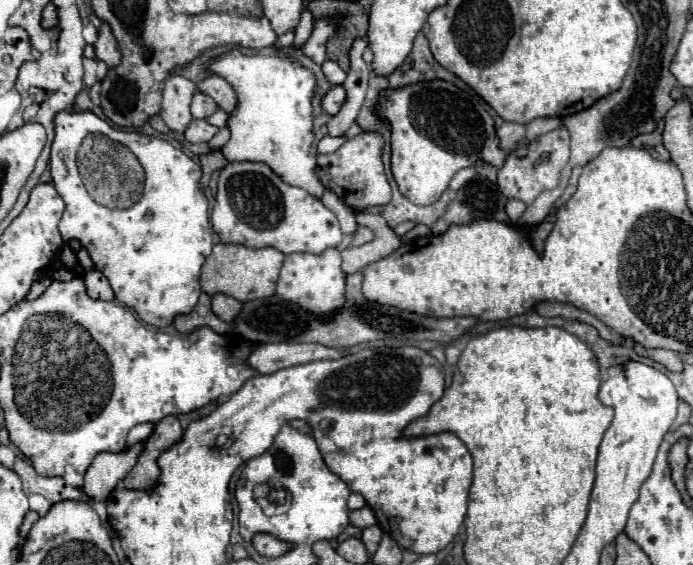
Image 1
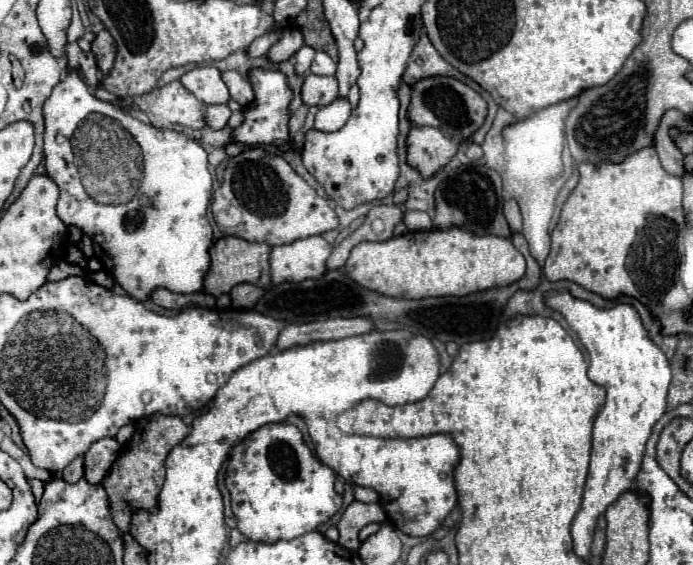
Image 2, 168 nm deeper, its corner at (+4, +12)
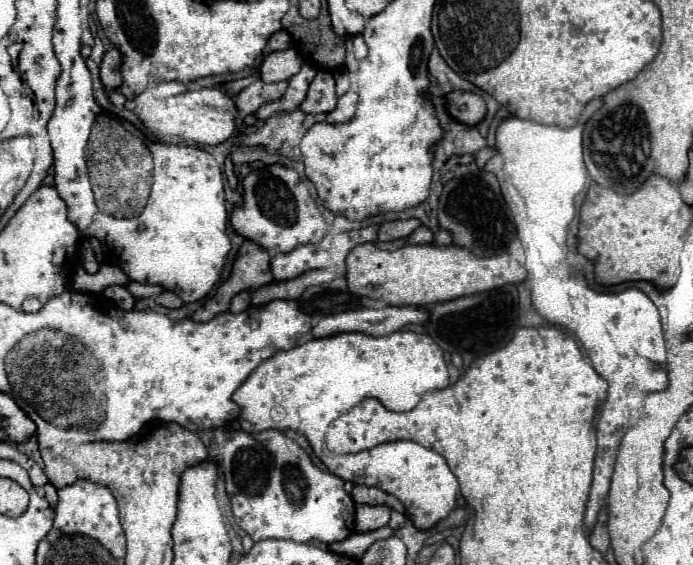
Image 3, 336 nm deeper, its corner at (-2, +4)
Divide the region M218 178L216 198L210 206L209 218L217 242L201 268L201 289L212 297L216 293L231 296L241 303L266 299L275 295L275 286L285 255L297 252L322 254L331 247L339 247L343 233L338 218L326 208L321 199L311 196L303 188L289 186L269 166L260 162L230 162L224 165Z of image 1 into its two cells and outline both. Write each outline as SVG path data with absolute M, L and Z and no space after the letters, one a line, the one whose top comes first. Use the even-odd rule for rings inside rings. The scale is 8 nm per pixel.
M230 162L224 165L218 178L216 198L210 206L209 218L218 241L230 244L244 244L248 248L271 247L284 255L297 252L322 254L331 247L339 247L343 242L343 233L338 218L326 208L321 199L311 196L303 188L289 186L276 175L269 166L260 162Z
M217 241L201 268L201 289L212 297L216 293L231 296L241 303L275 295L275 286L285 255L276 248L248 248L244 244Z

